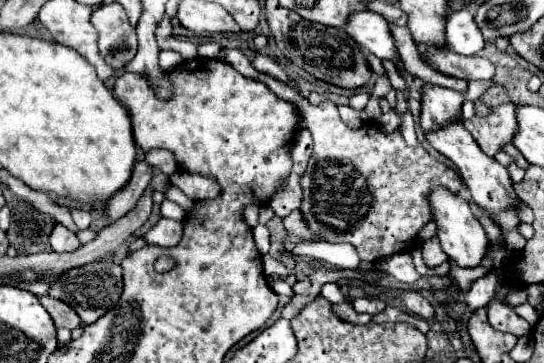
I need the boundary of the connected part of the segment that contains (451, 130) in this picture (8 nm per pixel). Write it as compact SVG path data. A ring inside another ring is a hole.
M453 118L453 120L447 122L447 126L441 126L441 128L433 130L433 132L425 132L425 138L427 138L427 142L429 142L435 150L439 150L443 156L447 156L447 158L457 166L461 178L465 180L465 184L467 184L467 188L469 188L469 192L471 192L473 202L475 202L477 206L481 206L481 208L485 208L485 210L489 210L491 214L497 216L501 230L507 234L507 236L505 236L505 238L507 238L507 250L509 250L509 252L523 250L525 238L523 238L521 234L517 234L517 224L519 224L519 220L517 220L517 216L511 212L511 210L515 208L515 204L517 204L517 196L515 196L515 192L513 192L513 182L511 182L511 178L509 178L507 168L501 166L495 158L489 158L485 152L479 150L475 138L465 130L463 118Z

